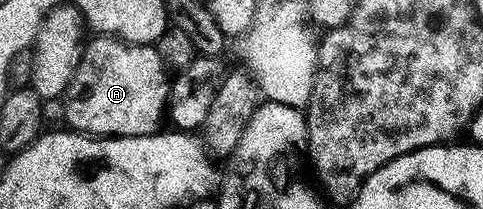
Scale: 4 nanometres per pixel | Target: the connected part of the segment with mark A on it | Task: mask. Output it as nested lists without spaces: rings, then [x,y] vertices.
[[[96,37],[84,48],[80,70],[66,92],[65,117],[73,131],[93,137],[138,137],[161,130],[174,87],[168,84],[169,68],[155,46],[125,43],[123,39]]]

